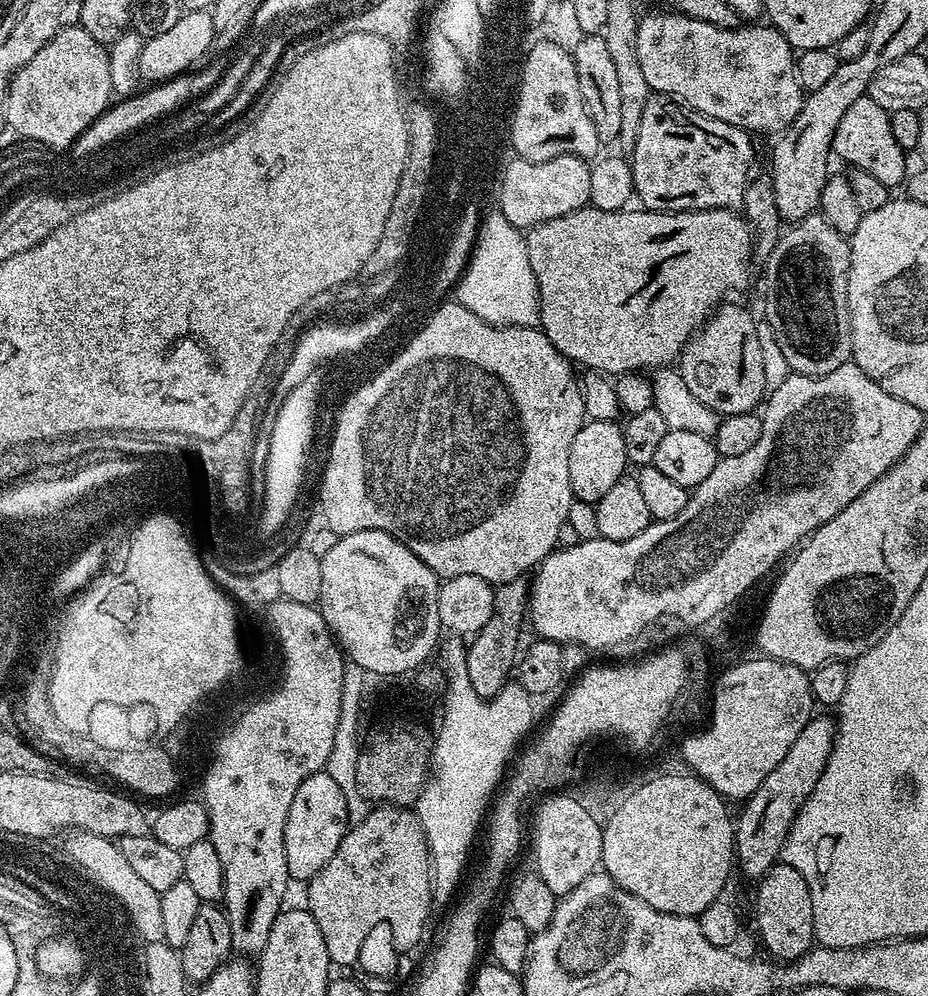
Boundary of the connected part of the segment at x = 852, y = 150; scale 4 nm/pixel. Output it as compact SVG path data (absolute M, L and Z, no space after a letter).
M867 94L858 98L858 102L854 102L854 106L842 114L842 122L838 122L838 130L832 135L832 150L846 163L853 164L853 169L874 174L878 182L889 186L903 185L909 171L904 161L906 150L894 142L894 130L890 130L890 113L882 110L882 106L878 106L878 102L874 102Z

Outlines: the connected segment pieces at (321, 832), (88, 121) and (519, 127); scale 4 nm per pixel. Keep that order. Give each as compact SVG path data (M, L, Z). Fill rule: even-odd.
M327 770L316 772L302 781L298 786L298 794L294 794L294 802L290 802L290 810L286 814L284 849L289 881L307 882L314 879L318 870L322 870L322 866L326 866L326 862L334 858L334 850L338 850L349 827L346 794L342 794L342 786L338 786L338 782L330 778Z
M82 27L64 28L12 77L4 107L7 127L24 140L68 150L107 110L113 96L108 48L90 38Z
M541 39L533 49L526 52L519 65L520 85L516 88L516 105L512 108L510 121L514 125L514 142L520 159L549 161L552 157L578 156L590 160L599 155L601 140L590 122L590 114L586 114L586 106L582 102L582 90L578 90L578 70L572 61L571 51L563 43L550 46L550 42Z

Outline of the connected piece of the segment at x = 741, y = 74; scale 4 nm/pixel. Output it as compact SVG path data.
M675 10L667 11L668 12L652 12L649 16L641 15L636 25L636 53L638 54L638 63L642 65L642 74L646 78L648 87L653 93L675 98L696 112L701 112L710 118L726 122L730 126L743 128L744 131L749 134L757 134L756 132L779 134L792 125L794 118L798 118L798 114L802 110L806 93L804 89L800 87L800 83L796 77L796 56L794 55L794 49L792 45L789 44L787 38L782 35L777 28L771 26L763 26L764 28L746 28L746 26L719 28L716 25L711 25L710 22L695 20Z

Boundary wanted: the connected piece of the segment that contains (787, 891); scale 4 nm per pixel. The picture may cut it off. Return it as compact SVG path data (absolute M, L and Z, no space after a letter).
M778 862L765 876L760 877L756 888L756 928L769 957L780 962L796 960L806 954L816 938L814 906L810 902L810 886L794 866Z

